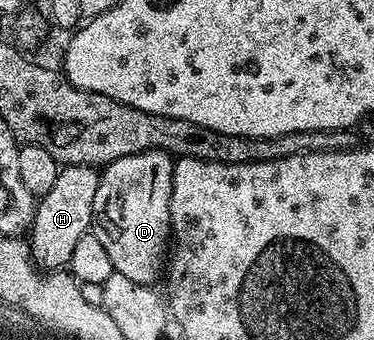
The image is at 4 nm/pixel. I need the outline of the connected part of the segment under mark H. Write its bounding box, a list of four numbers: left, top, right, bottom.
[27,164,99,270]

